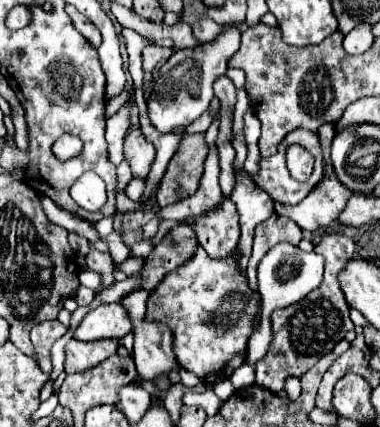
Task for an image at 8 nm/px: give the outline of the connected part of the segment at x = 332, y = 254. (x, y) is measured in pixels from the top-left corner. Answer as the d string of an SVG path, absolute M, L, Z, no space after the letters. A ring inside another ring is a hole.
M325 234L321 242L315 246L315 252L325 256L325 276L319 288L307 294L303 302L275 310L275 314L271 314L273 340L269 344L267 354L255 364L255 372L257 372L255 384L263 386L265 390L271 390L271 392L283 390L285 380L289 376L297 376L297 378L303 376L309 368L313 368L319 362L323 354L331 352L333 346L341 338L345 338L349 330L353 330L353 322L349 318L349 306L339 288L337 274L345 266L347 258L355 254L355 244L351 238L343 234Z

